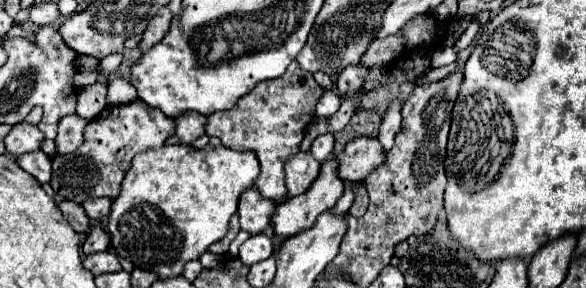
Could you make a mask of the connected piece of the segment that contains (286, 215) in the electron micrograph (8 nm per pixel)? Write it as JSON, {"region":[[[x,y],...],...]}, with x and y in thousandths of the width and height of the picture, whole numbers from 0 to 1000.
{"region":[[[573,545],[560,552],[546,580],[543,622],[529,642],[529,656],[509,684],[498,684],[474,712],[471,740],[464,747],[464,788],[478,823],[498,823],[509,802],[532,788],[539,753],[563,719],[587,670],[587,628],[573,608]]]}

